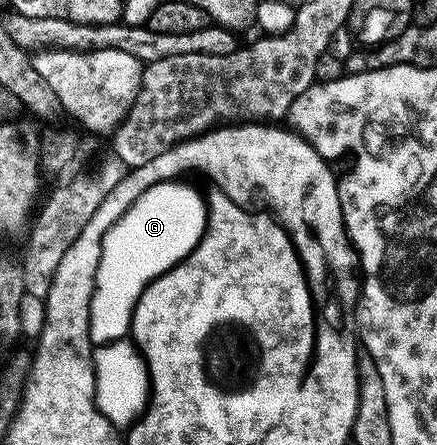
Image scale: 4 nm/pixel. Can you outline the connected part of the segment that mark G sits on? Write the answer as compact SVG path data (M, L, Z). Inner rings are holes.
M155 187L155 191L151 191L151 195L147 195L119 227L115 227L115 231L105 233L89 309L92 344L115 343L128 338L131 318L141 293L156 279L157 273L164 272L194 249L187 243L189 233L185 229L189 229L195 217L203 217L203 212L199 199L195 199L195 191L187 191L187 187Z

